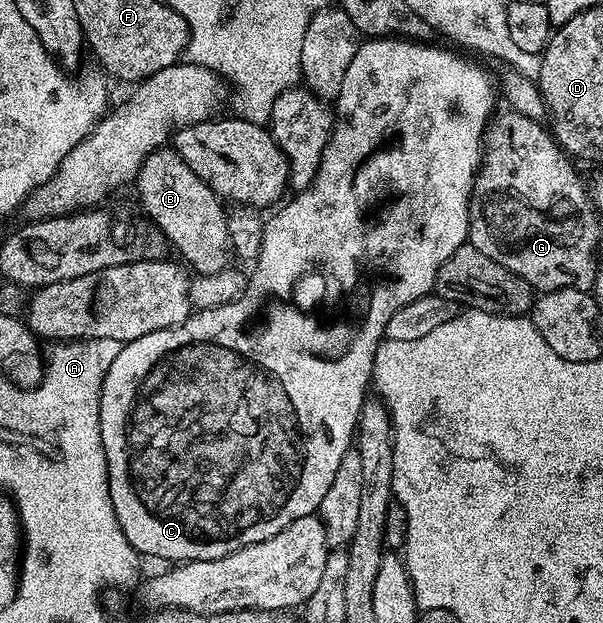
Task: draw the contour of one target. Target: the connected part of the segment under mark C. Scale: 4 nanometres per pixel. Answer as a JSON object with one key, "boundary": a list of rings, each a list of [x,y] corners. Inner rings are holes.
{"boundary":[[[368,38],[361,43],[358,54],[354,54],[350,66],[346,69],[346,78],[342,78],[342,90],[334,98],[334,123],[332,126],[332,133],[328,139],[327,146],[324,147],[324,153],[320,159],[320,165],[316,171],[316,177],[313,178],[312,184],[309,188],[305,188],[296,194],[296,198],[289,202],[280,213],[277,214],[276,220],[268,220],[264,226],[264,248],[284,248],[289,244],[292,248],[308,248],[308,257],[305,260],[296,260],[292,264],[293,280],[283,280],[282,277],[276,276],[272,280],[272,288],[278,295],[284,296],[285,304],[276,304],[268,313],[265,314],[261,320],[255,320],[256,308],[252,304],[244,304],[245,302],[233,302],[231,304],[223,304],[217,308],[201,308],[193,311],[191,316],[187,316],[183,322],[173,328],[163,328],[162,330],[154,330],[154,334],[146,334],[137,340],[131,340],[129,344],[123,345],[118,354],[118,358],[114,358],[114,362],[110,362],[110,370],[106,370],[106,378],[104,385],[100,391],[100,433],[102,434],[102,446],[106,454],[106,462],[108,463],[108,489],[110,490],[110,502],[114,506],[114,514],[118,518],[118,526],[122,526],[122,534],[126,534],[126,542],[130,542],[130,546],[134,551],[140,553],[141,557],[148,558],[148,556],[157,556],[160,560],[172,560],[168,562],[187,562],[190,560],[221,560],[224,556],[230,555],[231,552],[236,552],[239,548],[245,548],[251,544],[262,542],[266,538],[270,538],[274,534],[278,534],[286,526],[290,526],[290,522],[294,522],[298,518],[306,518],[313,515],[319,509],[322,498],[326,498],[326,490],[330,490],[330,482],[334,482],[334,473],[338,471],[338,465],[342,462],[342,454],[346,454],[353,447],[354,437],[358,431],[360,423],[360,411],[364,405],[364,401],[370,392],[370,385],[372,384],[372,368],[374,366],[374,358],[376,351],[380,345],[380,341],[385,339],[384,327],[386,322],[390,322],[390,314],[394,314],[394,310],[402,310],[402,306],[406,306],[410,302],[414,302],[418,298],[429,295],[435,289],[436,279],[438,278],[438,270],[442,270],[442,266],[446,262],[446,258],[450,258],[450,254],[454,254],[454,250],[458,250],[468,239],[468,203],[472,201],[472,185],[475,184],[477,175],[480,171],[482,163],[482,149],[484,146],[484,130],[488,127],[490,117],[493,115],[494,109],[497,107],[496,96],[498,100],[498,88],[488,77],[488,72],[484,68],[479,68],[472,60],[467,60],[464,56],[459,56],[456,52],[447,52],[444,48],[435,48],[435,43],[421,42],[419,40],[401,40],[399,38]],[[324,296],[328,300],[332,300],[332,309],[325,314],[324,320],[320,316],[316,316],[324,308]]]}

